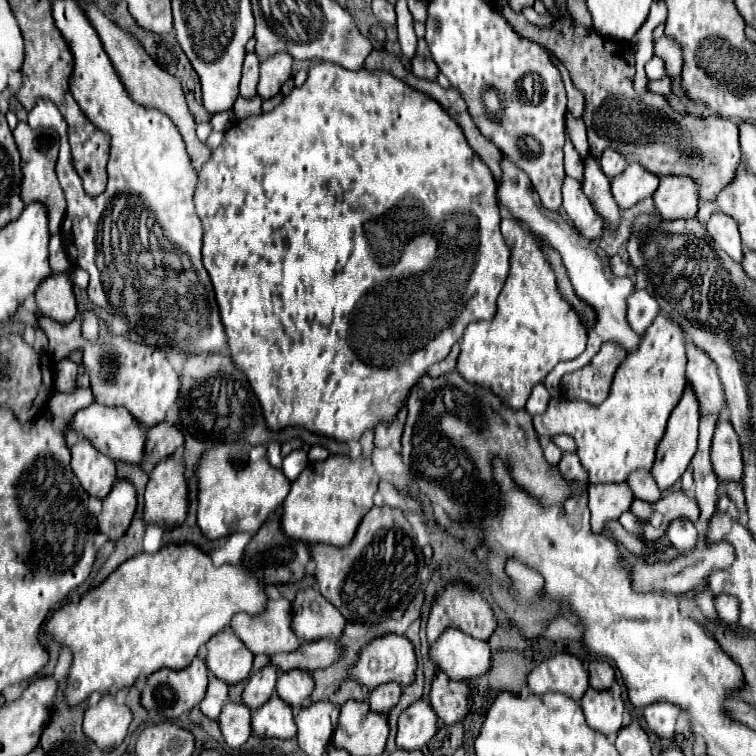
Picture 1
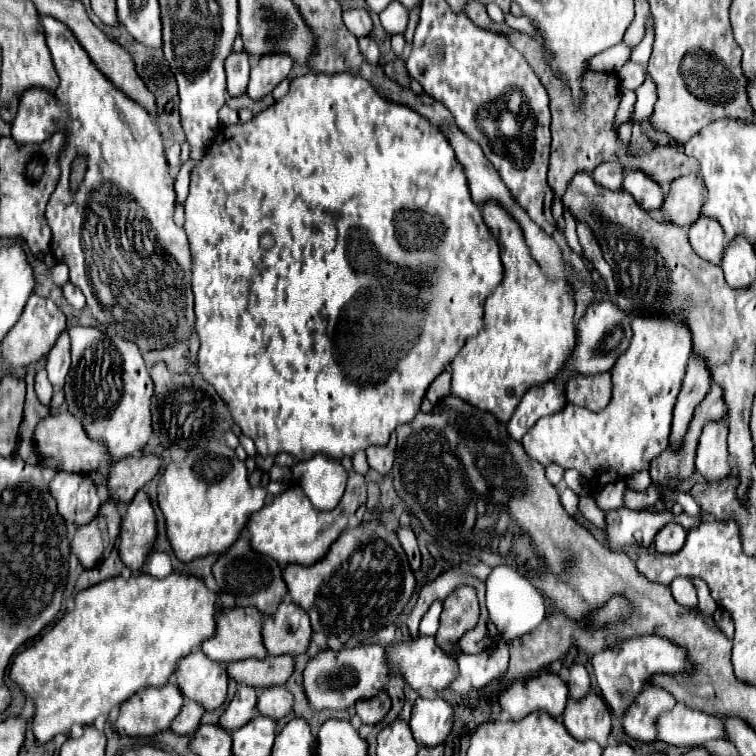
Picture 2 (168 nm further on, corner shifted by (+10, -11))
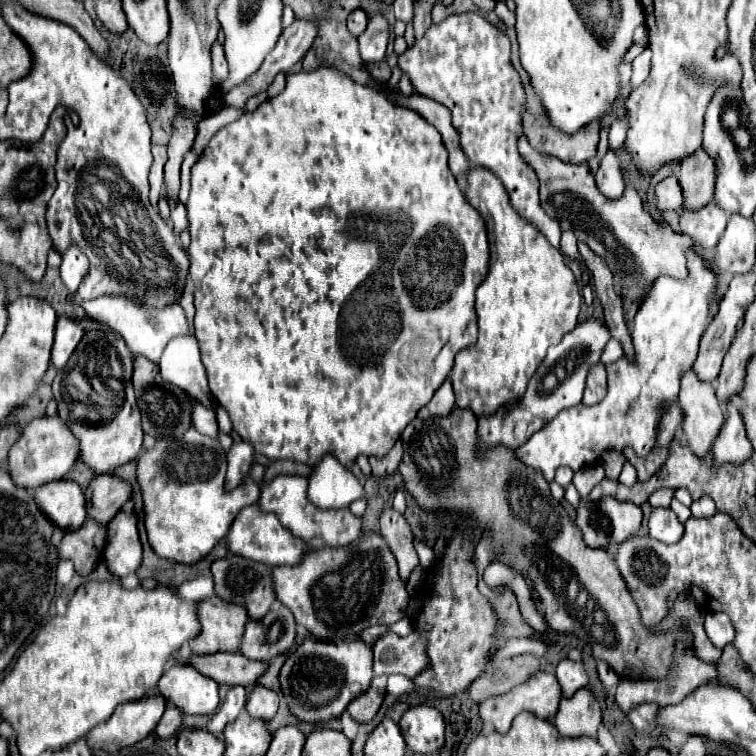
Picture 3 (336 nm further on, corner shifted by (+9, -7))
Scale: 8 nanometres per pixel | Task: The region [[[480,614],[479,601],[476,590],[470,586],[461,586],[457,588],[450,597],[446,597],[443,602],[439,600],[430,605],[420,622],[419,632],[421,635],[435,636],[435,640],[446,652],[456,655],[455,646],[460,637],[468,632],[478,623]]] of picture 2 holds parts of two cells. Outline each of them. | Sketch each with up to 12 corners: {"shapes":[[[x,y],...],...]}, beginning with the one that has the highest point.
{"shapes":[[[457,588],[443,600],[435,640],[456,655],[460,637],[478,623],[476,590]],[[443,602],[430,605],[420,622],[421,635],[436,636]]]}

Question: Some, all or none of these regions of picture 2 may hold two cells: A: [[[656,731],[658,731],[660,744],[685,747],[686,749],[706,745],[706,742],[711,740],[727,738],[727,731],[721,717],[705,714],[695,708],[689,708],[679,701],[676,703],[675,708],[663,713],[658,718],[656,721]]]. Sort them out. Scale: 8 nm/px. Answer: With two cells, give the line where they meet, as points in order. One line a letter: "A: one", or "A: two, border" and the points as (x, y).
A: one

